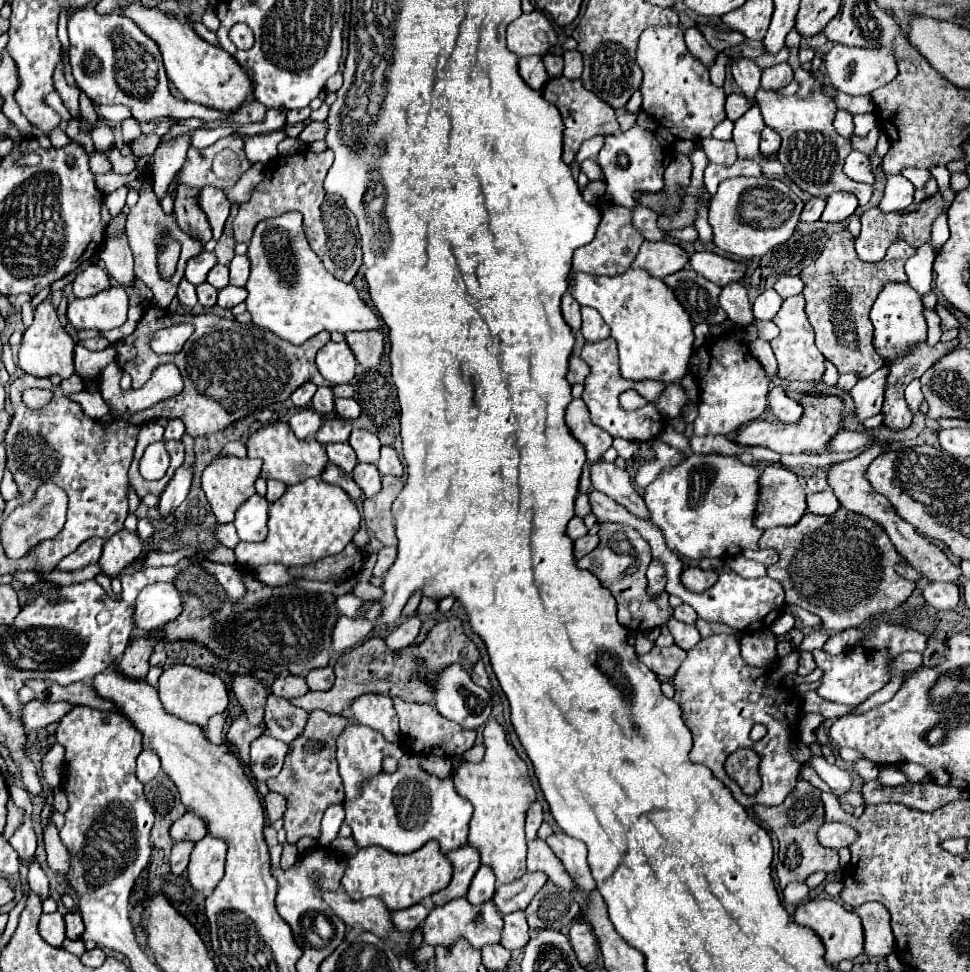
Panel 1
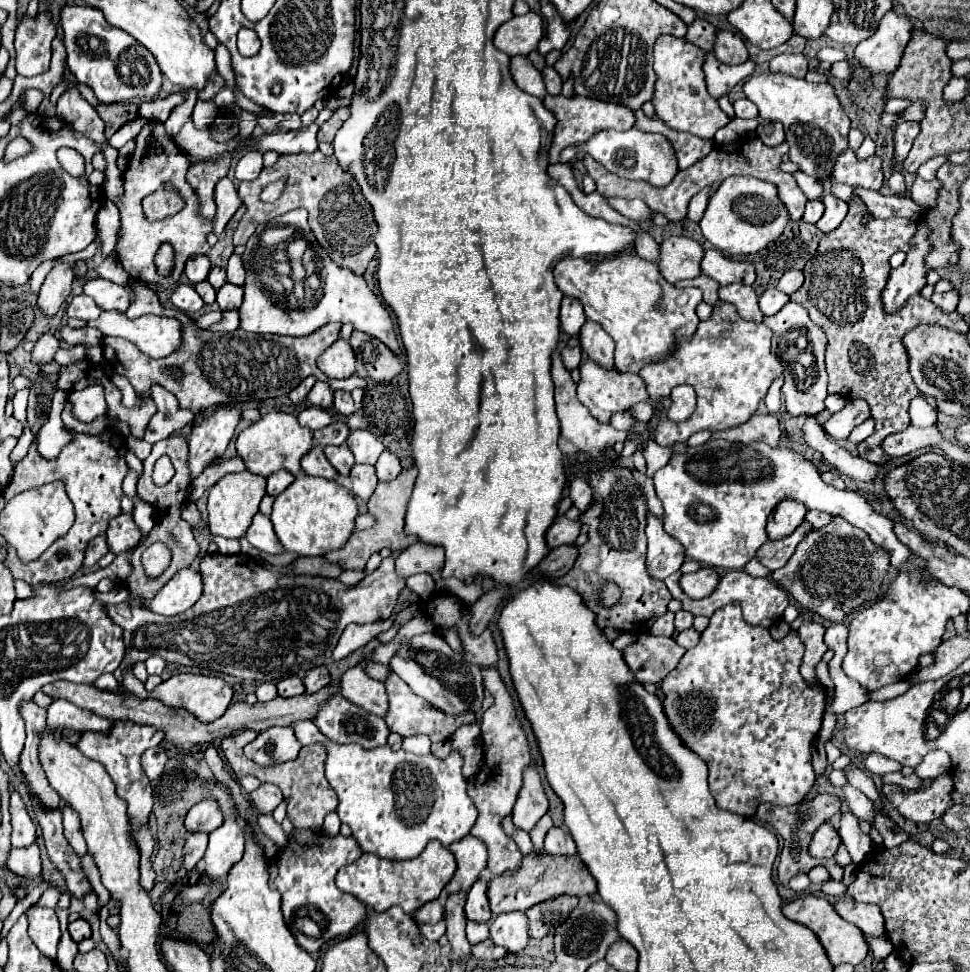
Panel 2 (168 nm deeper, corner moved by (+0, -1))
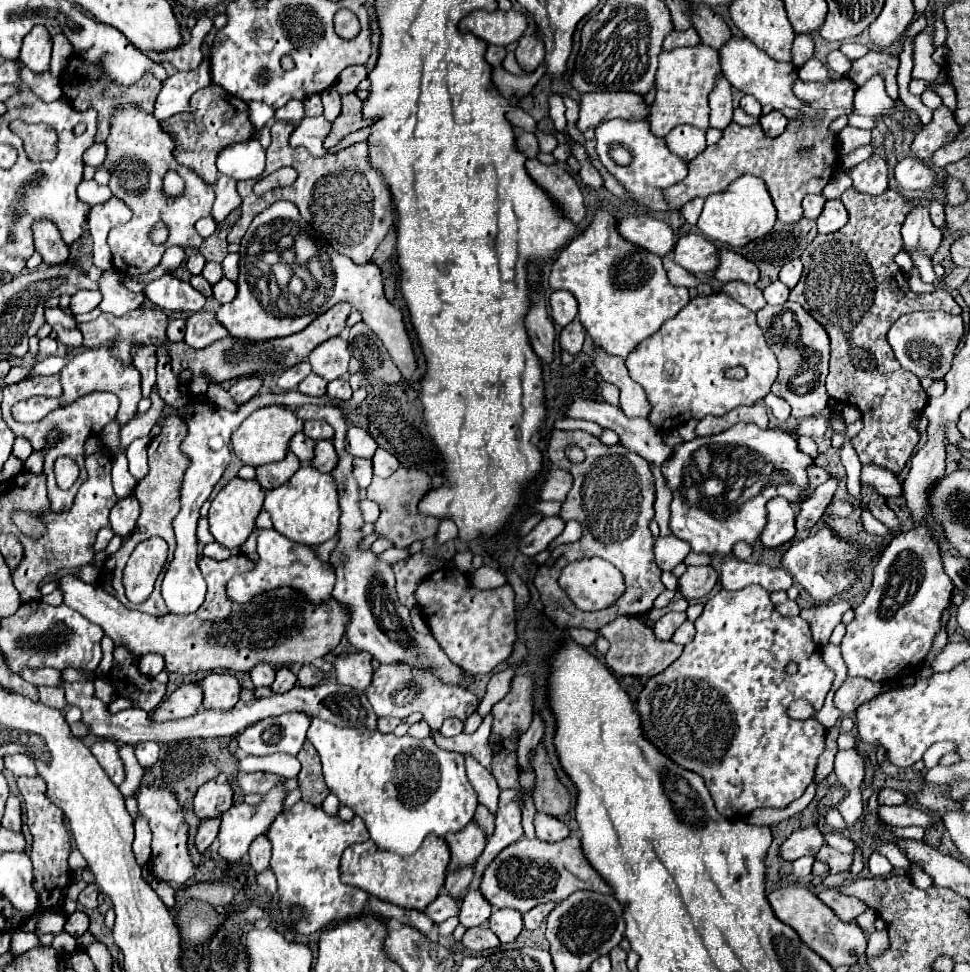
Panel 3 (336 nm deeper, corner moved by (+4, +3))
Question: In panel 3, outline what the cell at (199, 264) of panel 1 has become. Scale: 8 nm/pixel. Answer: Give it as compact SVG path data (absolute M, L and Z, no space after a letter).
M199 252L189 254L189 258L187 258L187 270L189 270L191 274L201 274L203 266L205 266L205 258L201 258Z

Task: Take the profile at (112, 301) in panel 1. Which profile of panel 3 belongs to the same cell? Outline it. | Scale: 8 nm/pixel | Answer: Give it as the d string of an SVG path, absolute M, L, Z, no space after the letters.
M79 290L71 296L69 308L73 314L83 314L97 308L99 302L101 302L101 294L97 294L97 290Z

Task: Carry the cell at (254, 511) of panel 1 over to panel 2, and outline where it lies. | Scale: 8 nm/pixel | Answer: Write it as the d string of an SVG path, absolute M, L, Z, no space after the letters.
M257 512L251 520L251 526L247 528L245 532L245 538L251 546L259 548L259 550L265 550L269 554L277 554L277 552L283 552L283 546L279 544L275 532L273 532L273 524L269 520L269 516Z

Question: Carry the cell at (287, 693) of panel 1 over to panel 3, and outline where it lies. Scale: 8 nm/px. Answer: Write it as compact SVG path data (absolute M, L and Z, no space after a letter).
M283 666L277 670L277 676L275 676L275 682L271 684L271 690L277 694L283 694L283 692L289 692L295 684L297 684L295 672L291 672L291 668Z

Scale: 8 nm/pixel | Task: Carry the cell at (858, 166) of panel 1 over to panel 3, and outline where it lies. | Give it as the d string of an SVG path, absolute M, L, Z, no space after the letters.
M871 156L869 160L857 164L849 176L853 180L853 188L863 194L879 196L889 188L887 162L879 156Z

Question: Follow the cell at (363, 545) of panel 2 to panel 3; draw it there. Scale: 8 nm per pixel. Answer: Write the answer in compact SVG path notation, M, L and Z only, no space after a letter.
M401 466L393 472L391 478L373 476L371 486L367 488L367 498L381 504L381 516L375 522L375 532L383 534L383 538L391 540L397 548L407 548L417 540L433 538L437 534L437 526L441 520L437 516L429 516L429 520L427 520L427 516L417 510L417 504L433 488L435 488L435 484L433 484L431 476L423 470L417 470L417 468L403 468Z

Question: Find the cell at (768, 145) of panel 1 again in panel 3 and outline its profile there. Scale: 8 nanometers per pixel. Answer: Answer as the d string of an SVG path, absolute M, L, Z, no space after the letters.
M773 110L773 112L765 114L765 116L761 116L759 122L761 122L767 136L779 136L787 126L787 118L779 110Z

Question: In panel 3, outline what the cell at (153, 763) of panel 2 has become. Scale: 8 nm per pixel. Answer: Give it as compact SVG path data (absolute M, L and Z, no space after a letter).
M141 742L141 744L137 744L135 754L143 768L151 768L159 758L159 744L157 742Z

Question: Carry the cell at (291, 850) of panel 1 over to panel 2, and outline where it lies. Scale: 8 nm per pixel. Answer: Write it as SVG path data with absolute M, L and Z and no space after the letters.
M259 814L259 816L257 816L257 822L259 822L259 830L261 830L269 840L273 840L279 850L283 850L283 848L287 846L287 834L281 830L281 826L273 820L271 814Z

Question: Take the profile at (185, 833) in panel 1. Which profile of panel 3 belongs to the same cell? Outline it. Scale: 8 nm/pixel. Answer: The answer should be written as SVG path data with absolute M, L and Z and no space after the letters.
M205 782L195 794L195 814L199 818L215 818L233 806L233 788L229 782Z

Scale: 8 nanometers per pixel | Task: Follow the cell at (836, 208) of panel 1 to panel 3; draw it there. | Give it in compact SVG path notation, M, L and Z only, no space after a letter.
M829 200L825 204L825 210L821 212L821 216L817 218L817 230L819 234L829 234L829 232L837 232L847 224L847 210L843 206L841 200Z

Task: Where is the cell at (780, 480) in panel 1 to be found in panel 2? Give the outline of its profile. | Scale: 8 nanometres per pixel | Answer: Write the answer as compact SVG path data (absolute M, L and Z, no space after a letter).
M785 498L783 502L777 504L777 510L773 510L773 514L769 516L767 522L767 534L771 540L777 538L785 538L787 534L793 534L795 528L805 520L805 506L801 506L801 502L793 500L793 498Z

